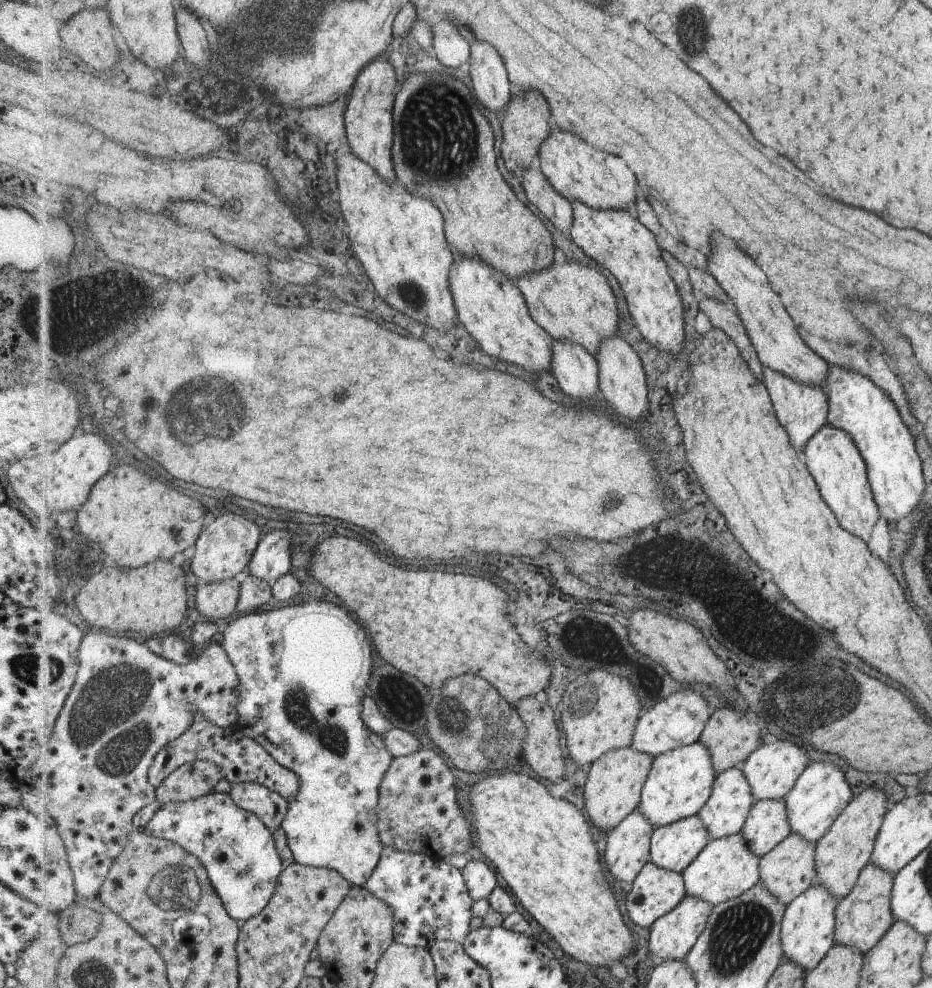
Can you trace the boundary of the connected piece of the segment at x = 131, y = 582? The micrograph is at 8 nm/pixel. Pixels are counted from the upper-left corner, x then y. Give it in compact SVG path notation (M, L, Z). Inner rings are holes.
M157 560L153 564L137 568L135 570L119 570L119 568L105 568L97 576L91 576L89 582L83 586L75 602L83 614L83 618L93 626L102 630L111 630L112 633L139 632L145 634L148 639L163 637L179 631L185 624L183 620L188 618L189 598L187 598L187 578L183 568L173 566L169 560Z

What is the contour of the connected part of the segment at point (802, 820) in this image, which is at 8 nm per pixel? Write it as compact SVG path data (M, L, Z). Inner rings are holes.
M829 762L809 764L791 793L784 799L792 833L806 842L817 845L829 833L854 798L855 794L845 771Z

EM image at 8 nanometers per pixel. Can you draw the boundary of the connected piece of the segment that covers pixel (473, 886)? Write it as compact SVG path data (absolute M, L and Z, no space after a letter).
M471 860L462 874L474 901L489 899L491 892L497 887L497 874L481 860Z

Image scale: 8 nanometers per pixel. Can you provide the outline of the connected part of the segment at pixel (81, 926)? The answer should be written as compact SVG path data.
M77 902L70 908L60 911L58 916L60 919L58 930L69 946L93 939L103 924L103 915Z

